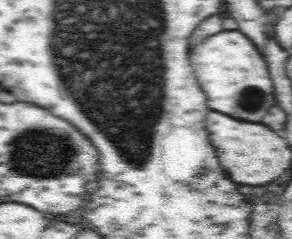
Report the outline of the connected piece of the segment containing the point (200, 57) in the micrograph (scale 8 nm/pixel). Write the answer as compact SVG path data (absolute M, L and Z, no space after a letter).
M219 31L201 41L189 53L193 73L207 97L209 109L239 117L243 121L259 121L269 105L273 105L273 87L265 61L257 55L251 41L239 31Z

